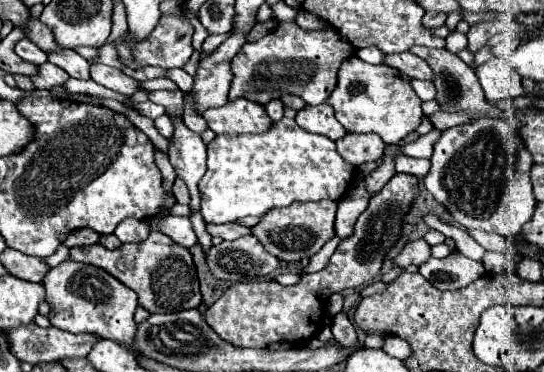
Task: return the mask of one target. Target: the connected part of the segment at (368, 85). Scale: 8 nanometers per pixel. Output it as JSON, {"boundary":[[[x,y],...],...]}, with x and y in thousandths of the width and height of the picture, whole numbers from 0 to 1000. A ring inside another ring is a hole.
{"boundary":[[[651,148],[625,175],[621,223],[603,261],[603,277],[614,288],[618,320],[636,352],[691,358],[706,384],[735,384],[750,358],[768,347],[779,309],[776,266],[768,266],[754,218],[757,207],[713,180],[710,169],[680,175]]]}

